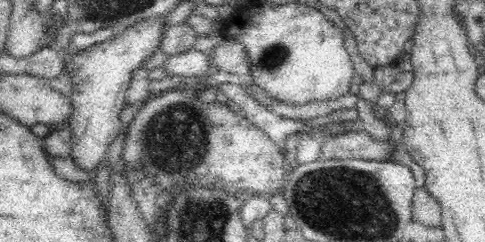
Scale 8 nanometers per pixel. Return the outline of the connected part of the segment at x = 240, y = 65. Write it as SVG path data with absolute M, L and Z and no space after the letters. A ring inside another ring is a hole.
M225 39L211 50L210 54L217 70L237 76L249 74L249 59L241 43Z

